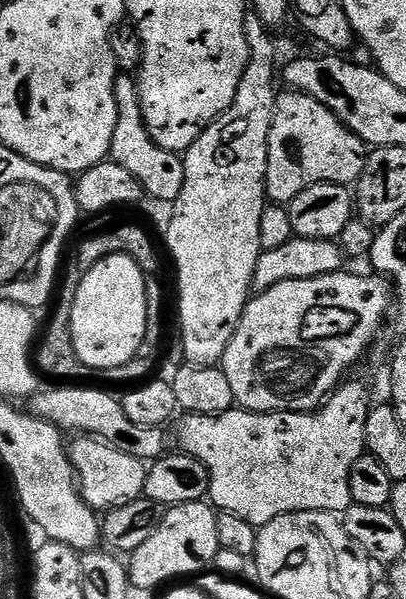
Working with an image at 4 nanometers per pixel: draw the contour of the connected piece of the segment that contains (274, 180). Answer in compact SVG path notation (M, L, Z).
M282 90L274 102L274 117L268 138L266 199L289 206L304 190L317 184L357 185L364 174L368 145L340 122L328 106L303 92Z

